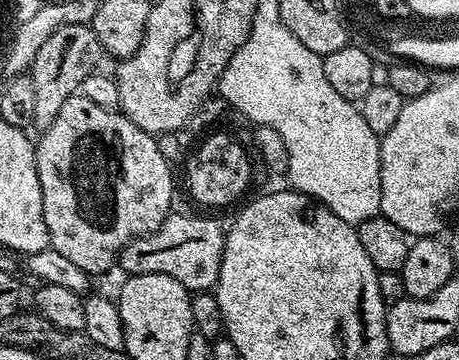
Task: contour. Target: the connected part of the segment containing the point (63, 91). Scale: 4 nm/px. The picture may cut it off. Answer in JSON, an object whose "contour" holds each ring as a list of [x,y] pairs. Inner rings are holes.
{"contour":[[[89,24],[65,25],[55,30],[39,49],[31,67],[35,82],[35,122],[33,128],[44,130],[59,118],[59,110],[67,98],[78,95],[81,83],[96,70],[96,63],[103,57],[99,38],[95,38]]]}

